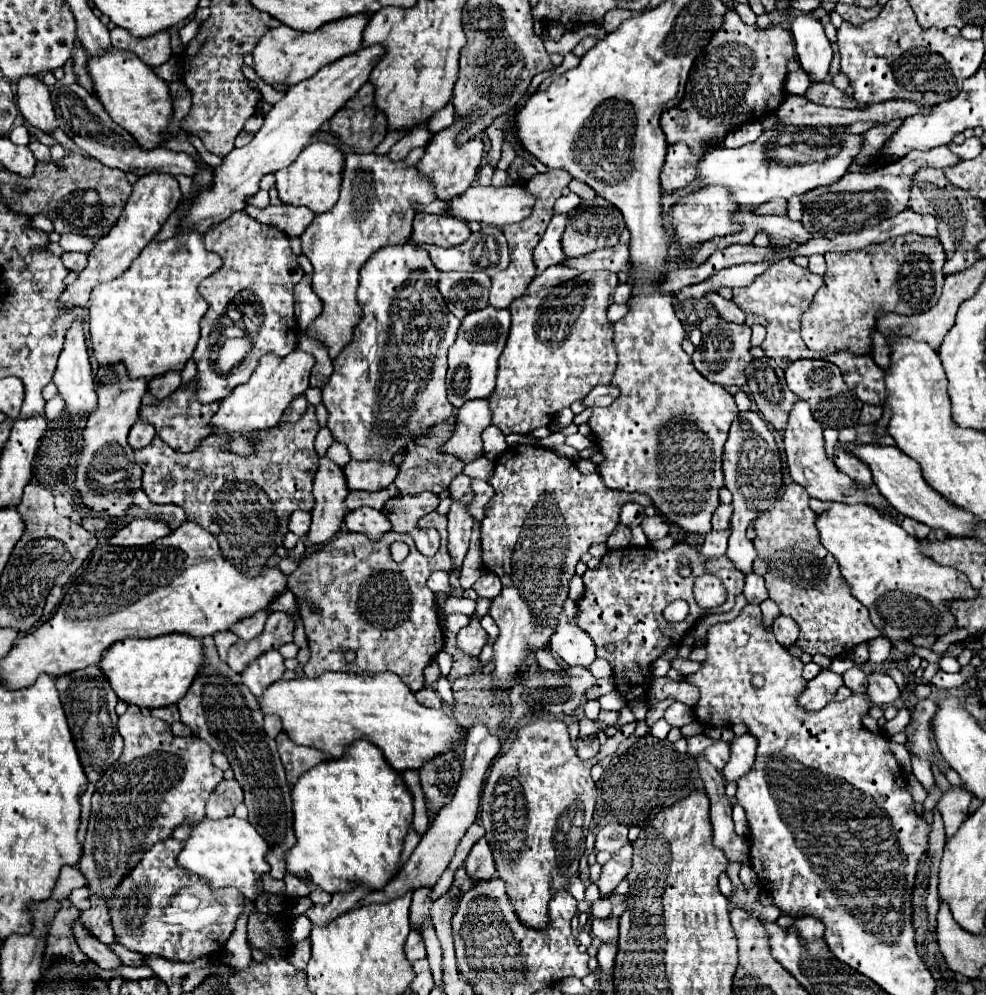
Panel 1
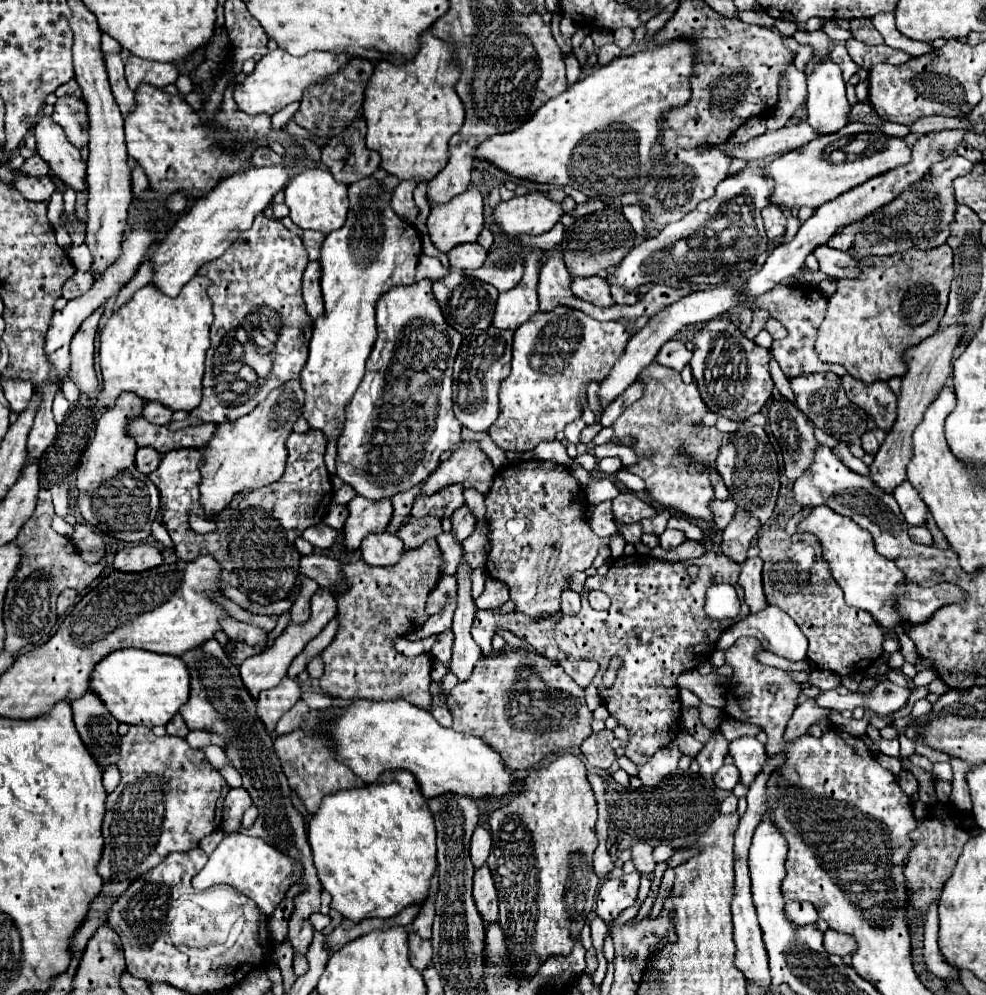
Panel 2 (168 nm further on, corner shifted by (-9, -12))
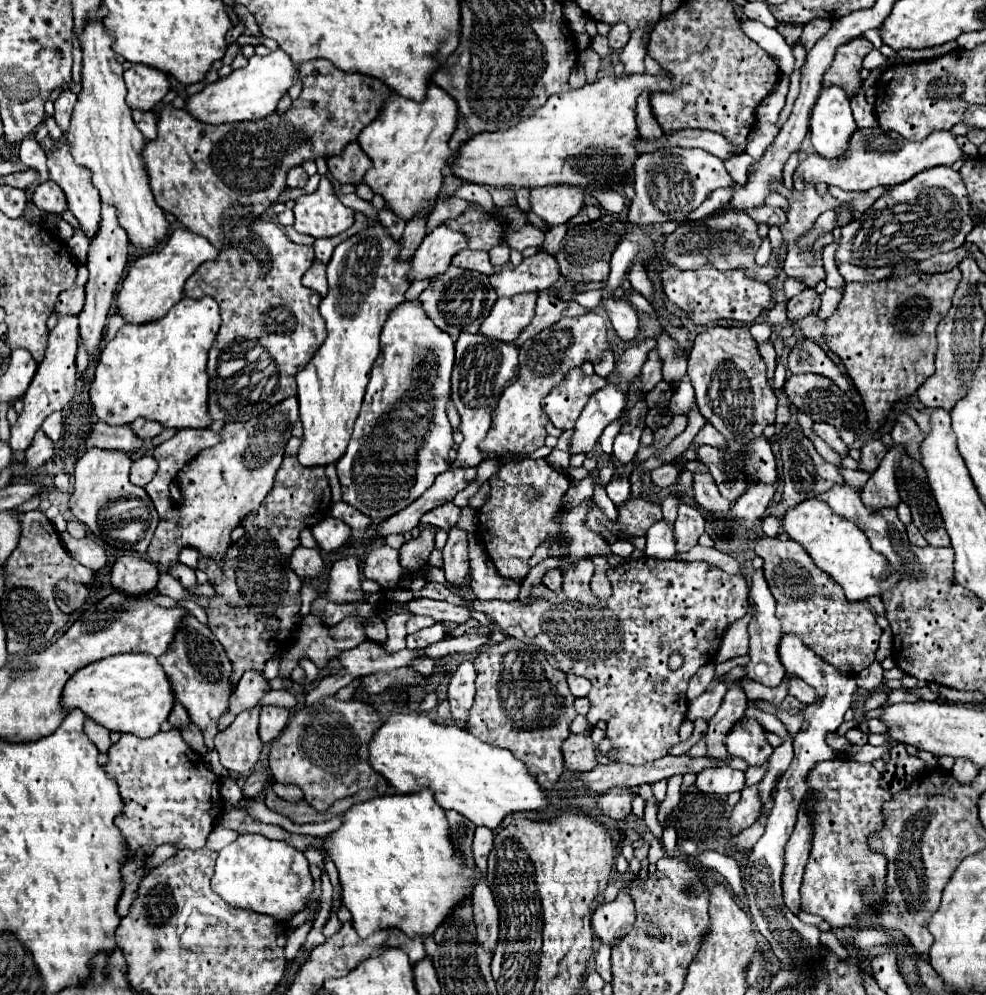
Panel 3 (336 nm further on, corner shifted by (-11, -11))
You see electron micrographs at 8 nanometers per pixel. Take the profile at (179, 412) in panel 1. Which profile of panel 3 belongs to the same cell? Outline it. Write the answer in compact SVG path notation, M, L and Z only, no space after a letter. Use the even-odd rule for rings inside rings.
M97 422L91 436L87 438L87 446L99 446L109 450L125 450L125 452L137 452L153 450L153 440L135 438L131 426L107 426L105 422Z

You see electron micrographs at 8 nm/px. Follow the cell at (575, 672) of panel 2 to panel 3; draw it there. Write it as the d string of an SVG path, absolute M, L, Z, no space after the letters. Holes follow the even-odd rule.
M567 674L567 682L569 682L569 688L575 696L587 696L591 690L591 682L587 682L587 678L583 678L583 676Z

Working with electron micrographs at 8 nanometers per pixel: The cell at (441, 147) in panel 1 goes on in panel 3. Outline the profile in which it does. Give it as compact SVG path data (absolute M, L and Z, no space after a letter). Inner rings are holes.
M439 224L431 234L427 234L413 254L411 260L411 280L435 278L443 274L451 264L451 258L467 248L467 238L459 234L459 230L451 230L447 224Z

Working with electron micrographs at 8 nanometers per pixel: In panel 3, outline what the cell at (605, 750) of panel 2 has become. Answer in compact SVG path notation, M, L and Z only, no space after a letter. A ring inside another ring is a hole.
M571 734L563 742L563 756L565 756L565 766L579 772L593 770L593 766L599 764L595 754L595 744L589 734Z

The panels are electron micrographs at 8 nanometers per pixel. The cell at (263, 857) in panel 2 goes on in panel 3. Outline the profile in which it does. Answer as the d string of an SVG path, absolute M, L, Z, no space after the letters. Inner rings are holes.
M243 834L233 844L219 850L211 888L231 906L269 914L287 922L297 910L305 908L305 900L313 890L309 862L303 852L283 840L269 840L261 834Z

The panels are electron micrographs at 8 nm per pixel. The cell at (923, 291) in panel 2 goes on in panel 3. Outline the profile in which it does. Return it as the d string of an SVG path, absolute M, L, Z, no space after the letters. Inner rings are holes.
M911 258L907 262L895 262L893 270L895 274L891 278L879 282L845 284L843 300L833 316L827 318L823 334L827 346L843 360L847 374L859 390L873 430L881 426L879 422L885 420L887 412L897 400L911 396L933 374L933 360L937 352L935 328L951 308L951 298L955 294L957 282L961 280L961 270L957 266L945 274L921 274L921 270L915 270L915 262L911 262Z

